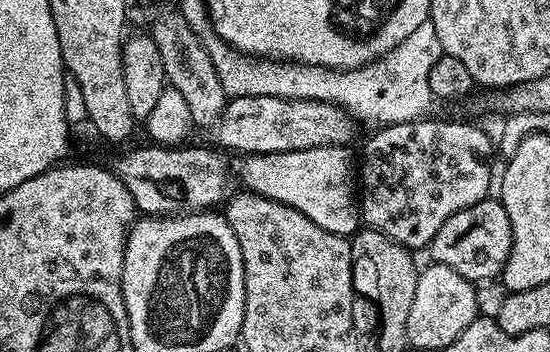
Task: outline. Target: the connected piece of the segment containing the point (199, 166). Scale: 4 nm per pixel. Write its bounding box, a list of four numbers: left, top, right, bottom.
[110,144,233,217]

